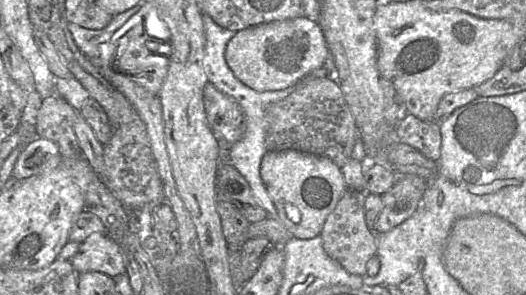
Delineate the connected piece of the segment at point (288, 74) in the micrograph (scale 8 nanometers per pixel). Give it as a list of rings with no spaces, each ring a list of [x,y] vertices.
[[[297,17],[275,20],[238,31],[228,42],[225,59],[237,79],[257,91],[288,88],[323,67],[330,51],[317,21]]]

